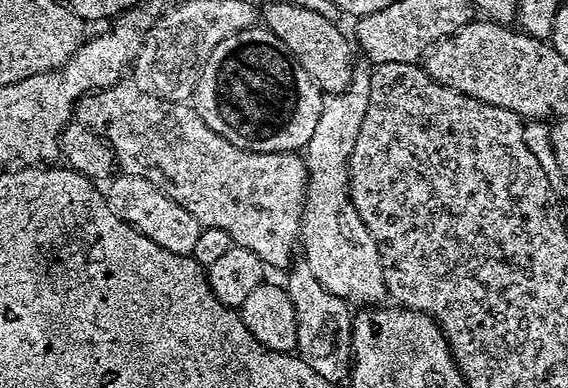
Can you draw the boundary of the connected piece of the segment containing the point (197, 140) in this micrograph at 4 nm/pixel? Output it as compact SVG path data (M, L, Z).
M132 82L98 88L84 96L75 109L76 123L87 126L108 141L116 167L121 172L147 178L151 186L159 186L167 198L179 202L202 228L223 230L231 234L234 245L249 250L270 269L290 267L293 248L298 247L301 235L301 215L305 209L305 157L295 152L248 152L215 134L203 118L199 118L192 103L176 104L163 98L143 94Z

